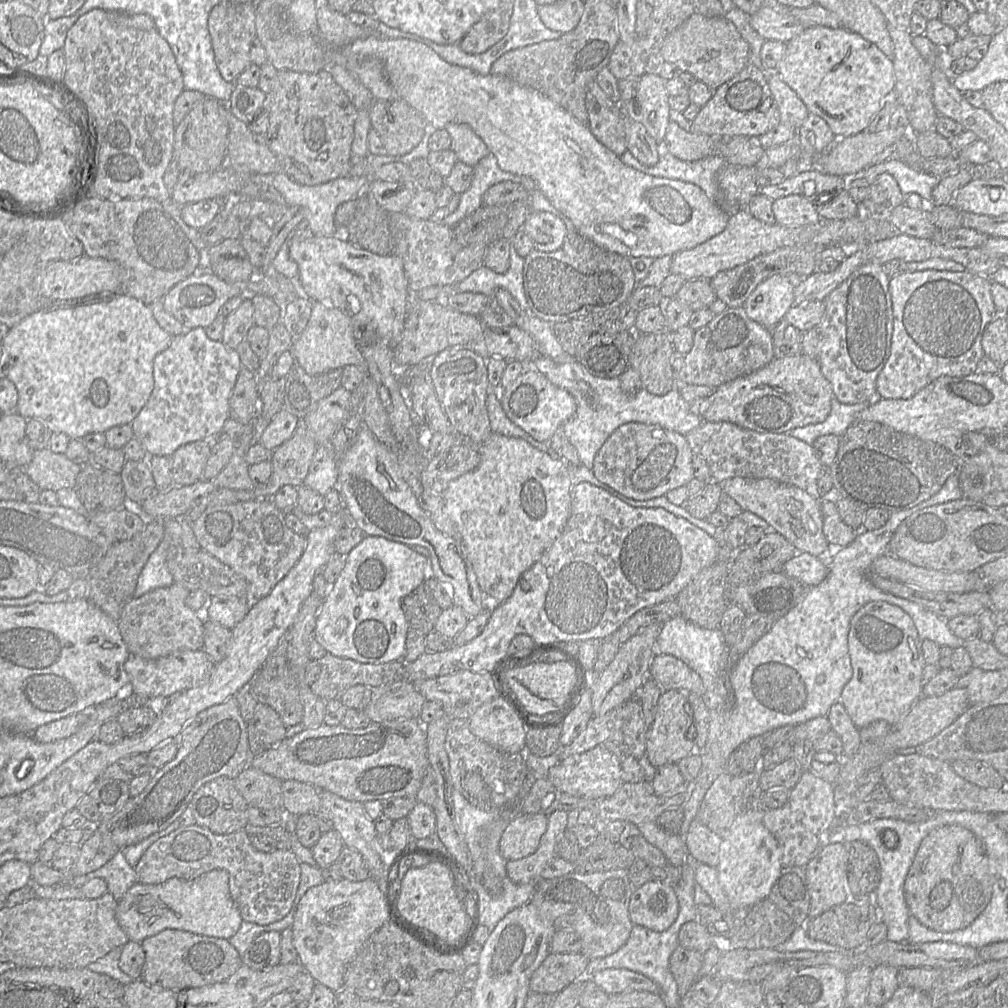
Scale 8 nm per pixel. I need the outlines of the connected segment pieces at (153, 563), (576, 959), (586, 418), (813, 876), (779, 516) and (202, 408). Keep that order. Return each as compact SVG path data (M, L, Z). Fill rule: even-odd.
M164 532L164 537L158 547L149 556L138 578L134 597L140 597L145 593L156 589L168 587L174 583L174 579L167 567L167 554L171 546L169 537Z
M550 952L531 975L530 991L557 994L572 982L586 976L588 961L581 953Z
M536 354L534 367L555 386L568 391L576 401L575 414L563 425L563 431L569 442L577 450L580 462L589 470L593 468L596 454L621 425L638 422L646 425L658 425L686 436L691 430L703 423L703 418L691 411L691 404L681 395L678 388L659 396L651 394L644 387L634 396L621 390L620 379L604 379L593 376L579 362L557 363L550 358Z
M844 843L821 845L804 867L809 893L809 919L815 918L849 898L848 851Z
M733 477L719 484L723 493L733 498L742 510L764 519L771 530L786 538L798 552L824 557L833 550L823 534L820 500L816 500L801 488L768 478Z
M199 326L192 329L185 329L183 333L173 336L169 347L161 351L160 353L158 353L154 358L153 391L147 403L143 406L141 411L131 422L134 436L138 438L146 448L147 458L148 456L152 456L152 455L171 456L174 453L174 451L176 451L176 449L179 448L181 445L184 445L189 442L194 442L196 440L210 440L210 439L214 439L215 437L218 437L222 431L222 427L224 423L230 417L229 399L241 368L242 368L242 364L237 350L227 347L222 341L214 341L210 339L207 336L204 327Z

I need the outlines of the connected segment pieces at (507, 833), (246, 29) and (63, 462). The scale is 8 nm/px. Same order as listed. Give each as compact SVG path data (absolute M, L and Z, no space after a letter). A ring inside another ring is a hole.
M521 814L506 827L499 841L499 851L504 859L518 860L533 854L547 829L544 814Z
M235 1L220 3L210 12L208 31L211 37L214 59L223 79L235 83L237 77L252 63L250 46L256 37L255 15L257 1Z
M46 447L34 450L31 461L23 469L41 490L57 492L75 487L81 466L68 459L65 453L55 453Z

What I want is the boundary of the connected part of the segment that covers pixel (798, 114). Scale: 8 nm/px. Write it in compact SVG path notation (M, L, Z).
M778 72L768 73L768 86L778 105L779 122L798 130L809 113L806 105L797 93L781 79Z

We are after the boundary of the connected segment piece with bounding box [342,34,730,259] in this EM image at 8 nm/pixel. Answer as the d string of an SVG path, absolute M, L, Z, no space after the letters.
M370 34L343 48L342 54L379 59L396 98L420 113L430 130L445 128L449 123L469 125L497 158L502 170L534 179L538 190L572 221L576 231L602 249L624 257L655 259L691 249L721 233L727 226L730 215L723 212L701 188L681 180L651 176L625 165L619 156L595 138L588 125L578 122L565 109L533 88L503 76L484 76L449 64L430 47L409 39Z

